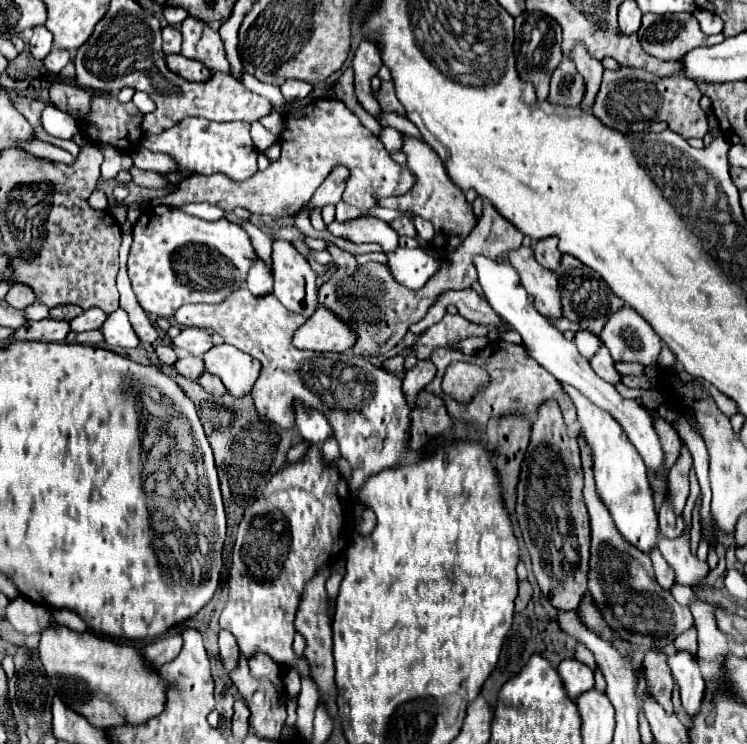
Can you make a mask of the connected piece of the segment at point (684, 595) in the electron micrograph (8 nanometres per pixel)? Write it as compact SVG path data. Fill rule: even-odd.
M679 583L678 585L674 585L672 587L671 594L675 598L675 600L683 606L689 606L693 601L698 599L692 588L681 588L681 584ZM676 587L678 587L678 589L676 589Z

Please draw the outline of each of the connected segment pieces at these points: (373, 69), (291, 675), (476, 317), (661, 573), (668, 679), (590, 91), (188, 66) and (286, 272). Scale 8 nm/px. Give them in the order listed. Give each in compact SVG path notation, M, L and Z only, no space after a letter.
M362 39L354 61L354 87L356 87L356 99L360 101L360 105L372 115L372 117L380 117L384 111L378 105L378 101L374 99L372 87L370 87L370 79L378 73L378 69L382 67L382 55L380 55L380 47L376 41L370 39Z
M288 669L284 673L284 685L286 685L288 697L296 697L300 693L300 675L296 669Z
M462 289L462 291L444 291L438 295L438 299L434 301L434 305L430 307L430 311L426 313L426 317L422 321L418 321L414 327L410 327L412 333L424 333L428 327L432 327L434 323L438 323L448 305L456 305L460 315L472 323L480 323L484 327L488 327L488 341L498 341L504 333L508 333L506 321L484 301L480 299L480 295L474 289Z
M654 547L648 555L650 555L652 563L654 563L654 571L656 571L656 579L658 579L658 583L660 583L662 587L670 589L672 583L674 583L674 573L672 573L672 569L668 567L668 563L664 561L664 557L660 555L660 551L658 551L656 547Z
M650 649L646 653L644 677L646 677L646 683L648 683L650 697L656 703L660 703L666 713L674 713L672 701L670 701L674 679L672 679L672 673L670 673L670 667L668 667L666 659L662 659L662 653L658 653L654 649Z
M574 47L572 61L576 63L576 69L582 75L584 85L586 85L586 93L584 93L582 103L580 103L580 109L586 111L586 109L590 109L594 105L594 99L596 99L596 93L598 93L598 87L600 87L600 79L602 79L604 67L602 67L600 61L590 59L590 55L586 55L584 47Z
M168 55L166 65L170 71L178 73L180 77L184 77L188 81L204 83L204 81L212 79L212 69L208 69L208 67L204 67L204 63L200 63L196 59L188 59L184 55Z
M274 241L274 295L290 311L308 317L316 309L316 273L290 241Z

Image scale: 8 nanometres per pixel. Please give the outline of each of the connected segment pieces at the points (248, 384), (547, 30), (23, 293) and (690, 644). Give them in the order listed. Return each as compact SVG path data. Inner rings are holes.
M216 345L204 355L206 371L220 377L232 397L244 397L250 393L258 373L258 359L232 345Z
M524 13L516 19L516 41L514 41L514 55L516 55L516 69L522 81L530 81L536 89L538 101L544 101L548 97L548 83L552 71L558 67L562 53L562 31L560 25L554 23L548 15L542 13Z
M16 283L8 295L6 295L6 301L14 307L14 309L24 309L26 305L32 305L36 301L36 295L34 295L34 289L30 285L24 285L24 283Z
M692 625L684 635L680 635L676 641L674 641L674 647L676 649L686 649L690 653L696 651L696 637L698 637L698 631L696 631L696 625Z

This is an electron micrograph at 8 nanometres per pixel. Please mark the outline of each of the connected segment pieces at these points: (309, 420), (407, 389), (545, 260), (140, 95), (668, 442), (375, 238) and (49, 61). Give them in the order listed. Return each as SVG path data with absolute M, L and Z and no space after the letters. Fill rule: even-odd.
M294 403L294 421L302 437L310 443L322 445L332 435L328 421L314 407L304 407L302 403Z
M418 361L414 369L408 369L404 379L402 379L402 393L410 409L416 407L418 403L418 393L424 391L424 387L434 379L436 371L432 361Z
M546 237L534 243L534 257L538 263L542 263L546 269L556 271L560 263L560 251L558 251L558 239L556 237Z
M136 91L132 98L132 101L142 114L152 112L156 109L154 101L150 99L147 93L144 93L142 91Z
M652 411L652 423L654 423L654 429L660 437L662 451L664 451L664 467L668 471L672 467L672 463L678 459L678 449L680 449L682 441L678 437L676 429L658 411Z
M364 217L346 223L332 221L328 225L328 231L336 237L350 239L352 243L378 243L386 255L398 249L398 233L380 219Z
M52 49L50 55L42 61L44 67L50 71L50 73L60 73L60 69L64 69L70 61L70 53L68 51L60 51L60 49Z

